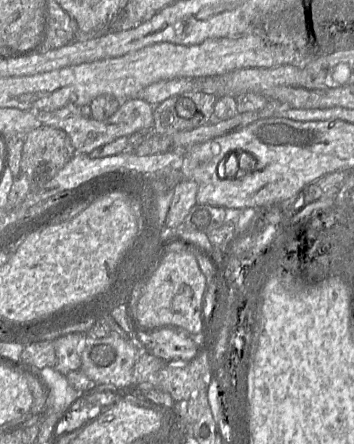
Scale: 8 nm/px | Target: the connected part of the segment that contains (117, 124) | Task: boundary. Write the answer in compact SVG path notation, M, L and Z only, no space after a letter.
M130 99L122 102L118 110L105 120L95 120L85 117L73 103L54 111L40 111L36 113L38 120L44 126L61 129L71 140L76 153L90 154L93 150L102 147L119 137L130 136L141 130L153 129L154 106L142 99Z

